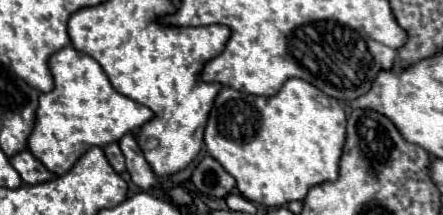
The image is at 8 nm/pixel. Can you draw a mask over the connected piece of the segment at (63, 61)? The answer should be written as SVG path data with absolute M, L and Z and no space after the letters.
M64 46L48 60L54 88L40 94L34 130L28 138L30 152L54 174L68 172L90 146L118 142L124 134L136 132L152 118L152 110L118 94L100 64L72 46Z

